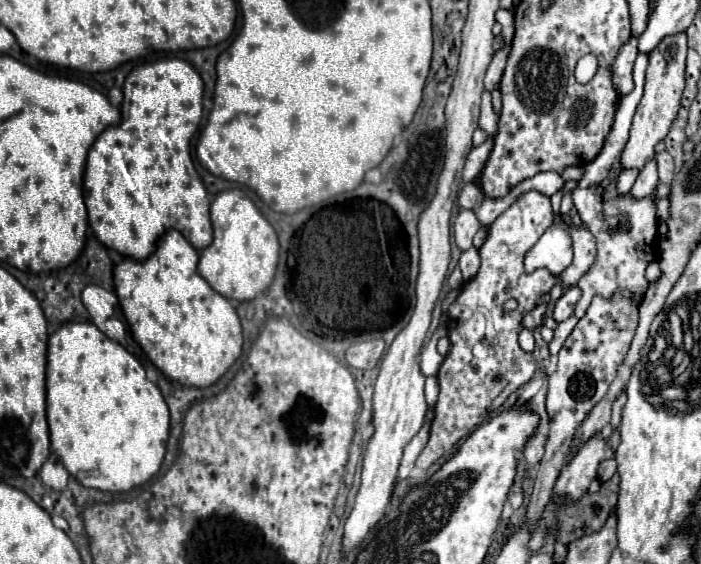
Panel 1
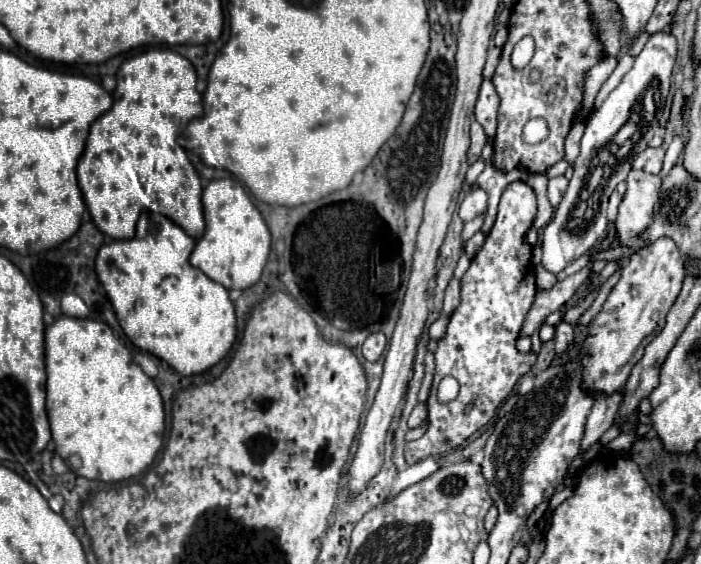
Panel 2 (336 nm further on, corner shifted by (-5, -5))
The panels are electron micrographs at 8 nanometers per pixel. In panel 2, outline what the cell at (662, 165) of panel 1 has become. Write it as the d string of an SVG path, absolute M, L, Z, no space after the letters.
M646 147L646 149L634 159L634 165L632 165L632 167L658 175L660 169L662 169L662 161L664 161L664 149L662 149L662 147Z

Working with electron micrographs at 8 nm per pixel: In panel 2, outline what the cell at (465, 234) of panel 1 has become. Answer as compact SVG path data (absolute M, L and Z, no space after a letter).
M470 189L464 197L464 201L460 203L460 219L462 221L472 221L478 215L484 215L486 211L486 203L488 203L488 195L484 189Z

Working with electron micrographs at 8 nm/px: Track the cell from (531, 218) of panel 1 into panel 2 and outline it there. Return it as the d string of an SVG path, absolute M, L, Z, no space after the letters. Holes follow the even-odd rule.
M522 181L510 183L500 197L496 221L486 235L482 249L474 255L470 269L462 277L460 305L452 311L446 333L438 341L438 349L434 353L436 373L428 397L428 429L420 439L406 443L406 461L410 465L426 457L446 455L480 431L494 417L498 405L512 393L518 379L536 363L536 355L518 353L514 347L536 295L530 247L524 239L534 217L534 189ZM446 375L458 379L460 393L454 401L440 403L436 389L440 379ZM472 401L474 409L464 413L466 405Z

